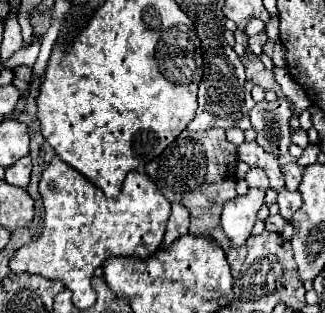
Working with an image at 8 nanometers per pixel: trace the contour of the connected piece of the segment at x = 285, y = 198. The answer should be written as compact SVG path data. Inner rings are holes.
M283 188L283 190L279 190L279 194L277 194L277 204L279 204L279 214L285 218L285 220L291 220L291 216L293 216L293 212L301 206L301 194L295 190L295 192L291 192L291 190L287 190L287 188Z

